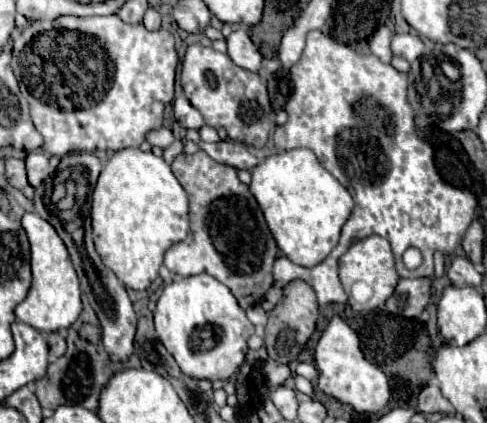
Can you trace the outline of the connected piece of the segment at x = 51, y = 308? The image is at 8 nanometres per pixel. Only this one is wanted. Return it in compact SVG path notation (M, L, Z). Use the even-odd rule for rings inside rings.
M28 212L22 216L22 226L30 240L32 250L32 286L22 304L16 306L16 318L40 332L58 332L70 328L82 312L80 284L76 270L70 262L68 250L56 230L40 216Z

